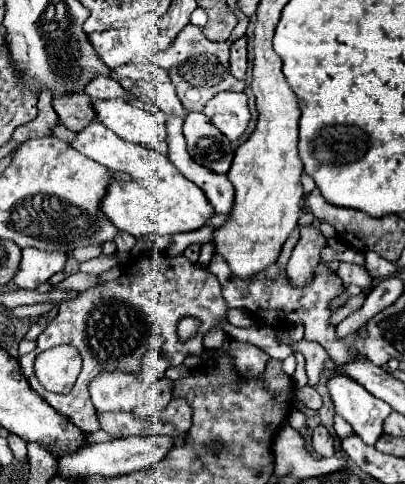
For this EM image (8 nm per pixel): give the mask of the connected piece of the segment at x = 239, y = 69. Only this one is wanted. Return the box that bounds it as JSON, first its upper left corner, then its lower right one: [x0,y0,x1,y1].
[231,37,247,79]

